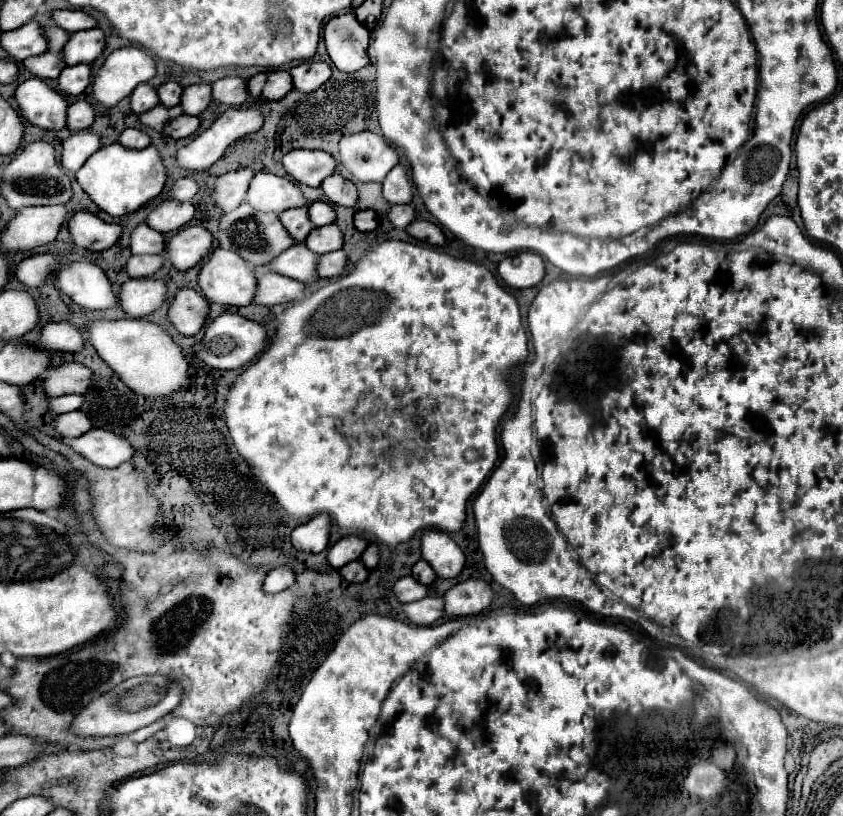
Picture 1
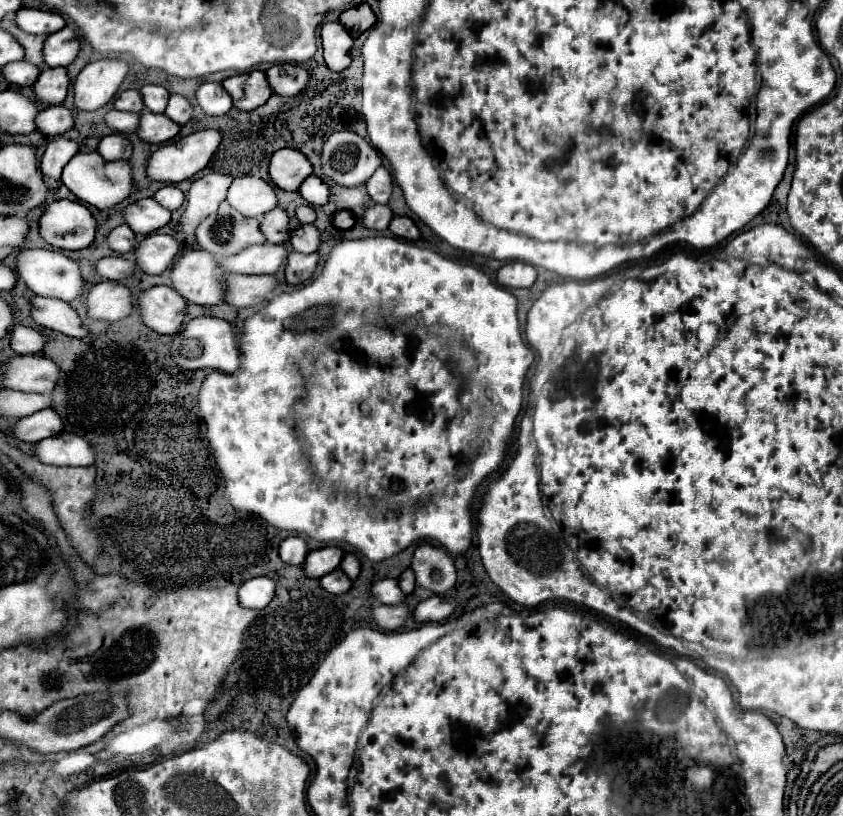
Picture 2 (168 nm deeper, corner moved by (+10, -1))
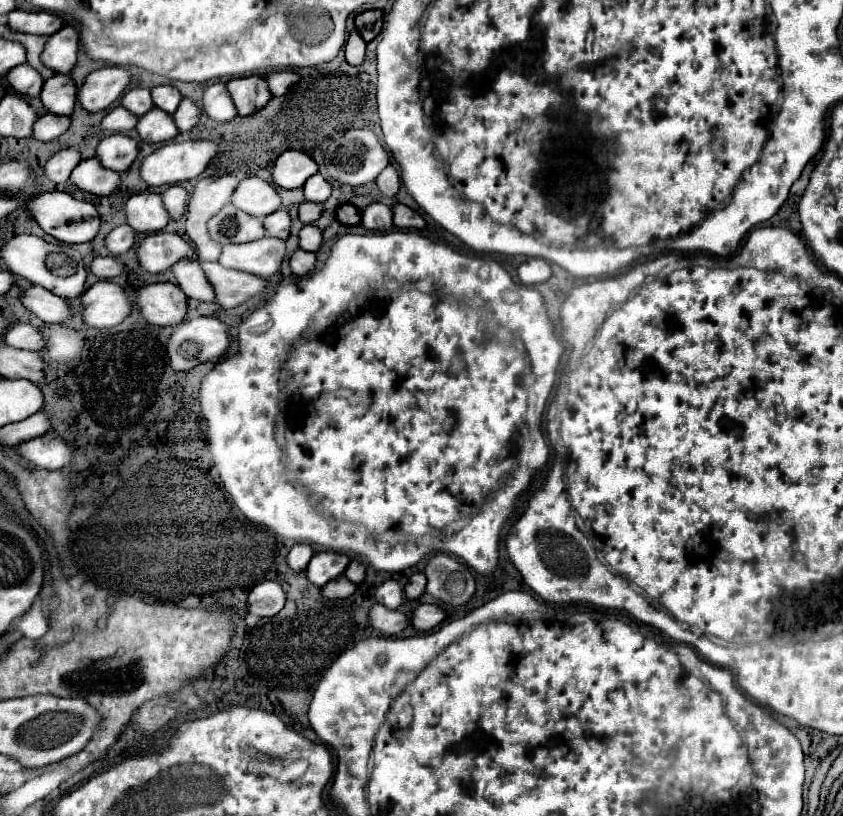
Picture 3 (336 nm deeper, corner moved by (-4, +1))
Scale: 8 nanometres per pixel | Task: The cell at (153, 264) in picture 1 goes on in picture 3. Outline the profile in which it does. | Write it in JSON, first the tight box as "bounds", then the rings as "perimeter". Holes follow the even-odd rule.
{"bounds":[89,257,121,279],"perimeter":[[[95,257],[89,265],[89,273],[93,273],[97,279],[113,279],[121,273],[121,263],[115,257]]]}

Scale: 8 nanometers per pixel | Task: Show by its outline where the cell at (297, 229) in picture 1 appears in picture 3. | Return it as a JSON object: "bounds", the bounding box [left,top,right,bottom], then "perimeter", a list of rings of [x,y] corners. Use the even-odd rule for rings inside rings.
{"bounds":[263,209,291,239],"perimeter":[[[277,209],[275,213],[263,217],[263,225],[269,237],[277,237],[277,239],[287,239],[289,231],[291,231],[291,217],[285,209]]]}

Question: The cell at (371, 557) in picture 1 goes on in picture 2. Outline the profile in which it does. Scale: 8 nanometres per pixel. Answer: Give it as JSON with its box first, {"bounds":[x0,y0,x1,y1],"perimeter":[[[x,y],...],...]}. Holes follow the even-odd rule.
{"bounds":[341,555,361,579],"perimeter":[[[345,555],[345,559],[341,561],[341,571],[349,577],[349,579],[357,579],[357,575],[359,575],[359,569],[361,569],[361,563],[359,563],[359,559],[355,557],[355,555]]]}

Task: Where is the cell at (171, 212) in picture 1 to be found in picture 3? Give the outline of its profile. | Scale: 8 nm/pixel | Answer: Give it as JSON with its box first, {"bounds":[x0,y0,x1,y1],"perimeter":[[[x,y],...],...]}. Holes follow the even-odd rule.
{"bounds":[125,193,169,233],"perimeter":[[[157,193],[131,195],[125,203],[125,215],[127,225],[131,225],[137,233],[157,233],[169,223],[169,213]]]}

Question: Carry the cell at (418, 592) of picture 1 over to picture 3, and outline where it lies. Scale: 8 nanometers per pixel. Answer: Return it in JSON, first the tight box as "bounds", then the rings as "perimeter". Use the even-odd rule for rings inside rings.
{"bounds":[377,579,403,609],"perimeter":[[[389,579],[389,581],[385,581],[379,589],[377,589],[377,601],[379,603],[383,603],[385,607],[391,607],[391,609],[397,609],[399,605],[401,605],[401,601],[403,601],[403,587],[401,587],[401,583],[399,581],[393,581],[393,579]]]}

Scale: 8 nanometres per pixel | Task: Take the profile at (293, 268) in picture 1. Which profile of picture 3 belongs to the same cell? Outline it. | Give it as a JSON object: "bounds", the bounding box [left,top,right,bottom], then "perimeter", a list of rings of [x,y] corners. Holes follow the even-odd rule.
{"bounds":[219,237,285,279],"perimeter":[[[263,237],[251,243],[225,245],[219,263],[237,271],[259,275],[263,279],[279,271],[281,261],[285,259],[285,241],[275,237]]]}

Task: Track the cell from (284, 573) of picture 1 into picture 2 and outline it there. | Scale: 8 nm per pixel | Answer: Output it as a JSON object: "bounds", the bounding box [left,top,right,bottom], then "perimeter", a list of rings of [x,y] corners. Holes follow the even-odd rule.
{"bounds":[239,577,275,609],"perimeter":[[[253,577],[239,589],[239,603],[249,609],[263,609],[275,595],[275,581],[269,577]]]}

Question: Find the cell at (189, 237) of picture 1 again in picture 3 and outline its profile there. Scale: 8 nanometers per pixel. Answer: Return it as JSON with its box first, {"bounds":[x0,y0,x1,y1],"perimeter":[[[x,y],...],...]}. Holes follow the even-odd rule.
{"bounds":[137,233,197,273],"perimeter":[[[151,233],[137,247],[137,261],[149,273],[163,273],[187,255],[197,259],[197,251],[177,233]]]}

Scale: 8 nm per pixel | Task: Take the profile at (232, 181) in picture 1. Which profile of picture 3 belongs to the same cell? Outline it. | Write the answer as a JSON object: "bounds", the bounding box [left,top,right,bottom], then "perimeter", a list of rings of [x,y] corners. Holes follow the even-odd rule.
{"bounds":[187,175,237,261],"perimeter":[[[221,175],[221,177],[205,177],[201,179],[187,203],[187,235],[195,241],[197,253],[201,261],[217,261],[221,253],[221,245],[211,241],[207,233],[207,221],[221,211],[223,205],[231,201],[231,195],[237,187],[237,177]]]}

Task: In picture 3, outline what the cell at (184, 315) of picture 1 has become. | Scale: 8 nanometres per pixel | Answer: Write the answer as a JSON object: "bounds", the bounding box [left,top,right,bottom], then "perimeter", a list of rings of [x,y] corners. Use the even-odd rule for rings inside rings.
{"bounds":[137,283,187,325],"perimeter":[[[151,283],[137,291],[141,317],[151,325],[177,325],[187,313],[187,297],[173,283]]]}

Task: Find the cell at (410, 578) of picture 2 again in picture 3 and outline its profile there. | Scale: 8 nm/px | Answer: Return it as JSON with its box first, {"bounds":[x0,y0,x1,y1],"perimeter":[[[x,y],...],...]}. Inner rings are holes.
{"bounds":[405,573,425,601],"perimeter":[[[423,573],[411,575],[405,583],[405,597],[409,601],[413,601],[413,599],[419,599],[423,595],[423,591],[425,591],[425,575]]]}

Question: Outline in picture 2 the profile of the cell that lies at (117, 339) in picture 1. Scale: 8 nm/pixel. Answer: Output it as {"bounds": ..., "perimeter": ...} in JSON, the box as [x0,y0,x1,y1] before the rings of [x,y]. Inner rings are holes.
{"bounds":[31,297,91,337],"perimeter":[[[33,297],[31,299],[31,317],[37,325],[65,333],[69,337],[87,337],[91,331],[79,323],[79,315],[75,309],[59,299]]]}

